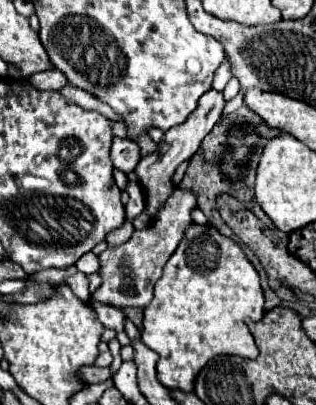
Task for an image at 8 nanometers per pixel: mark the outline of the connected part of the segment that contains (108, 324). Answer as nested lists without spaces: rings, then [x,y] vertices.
[[[88,299],[86,303],[90,303],[96,309],[96,319],[106,329],[114,329],[114,331],[122,331],[124,329],[124,313],[122,311],[118,311],[116,307],[104,305],[104,303],[94,303],[94,299]]]

